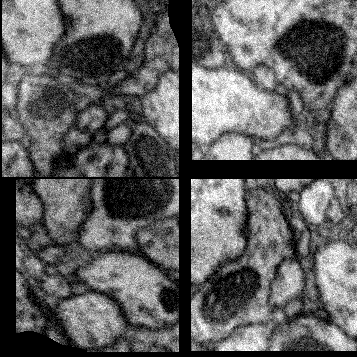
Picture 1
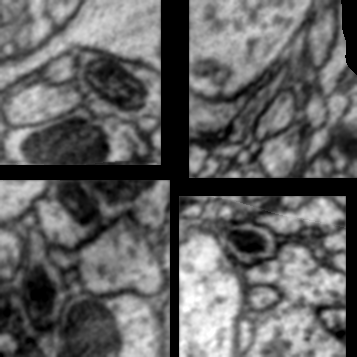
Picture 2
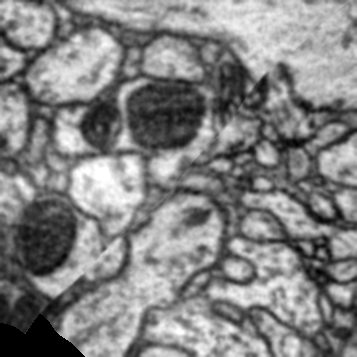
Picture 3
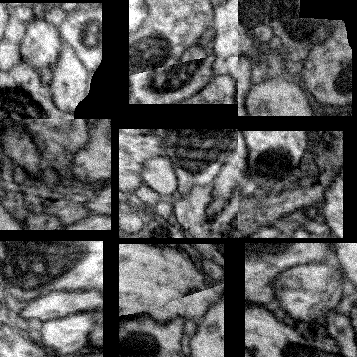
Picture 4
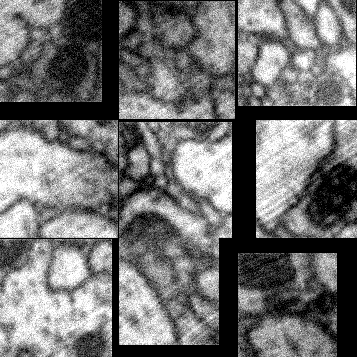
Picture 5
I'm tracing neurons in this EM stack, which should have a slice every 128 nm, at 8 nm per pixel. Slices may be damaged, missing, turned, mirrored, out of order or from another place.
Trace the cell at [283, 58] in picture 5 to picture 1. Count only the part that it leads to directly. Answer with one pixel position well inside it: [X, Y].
[314, 198]

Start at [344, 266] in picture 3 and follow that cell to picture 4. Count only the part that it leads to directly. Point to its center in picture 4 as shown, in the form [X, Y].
[159, 177]

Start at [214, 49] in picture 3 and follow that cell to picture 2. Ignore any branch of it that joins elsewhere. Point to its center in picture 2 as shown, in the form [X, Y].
[61, 70]

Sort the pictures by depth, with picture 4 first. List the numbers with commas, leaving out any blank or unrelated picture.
4, 1, 5, 2, 3

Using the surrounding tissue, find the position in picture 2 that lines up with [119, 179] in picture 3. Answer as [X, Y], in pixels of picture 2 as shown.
[126, 236]

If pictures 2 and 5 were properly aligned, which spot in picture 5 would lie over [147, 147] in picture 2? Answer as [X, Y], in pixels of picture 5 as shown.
[150, 175]

